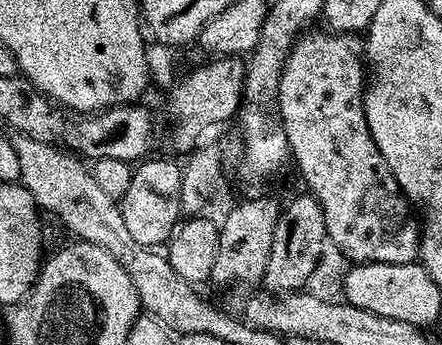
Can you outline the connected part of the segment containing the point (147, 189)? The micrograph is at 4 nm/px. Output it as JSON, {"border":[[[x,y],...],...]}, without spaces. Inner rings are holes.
{"border":[[[146,160],[135,168],[133,182],[123,195],[121,207],[125,227],[129,230],[133,242],[137,242],[142,248],[158,249],[170,241],[181,220],[179,212],[181,213],[183,208],[183,173],[180,165],[175,165],[171,160]]]}

